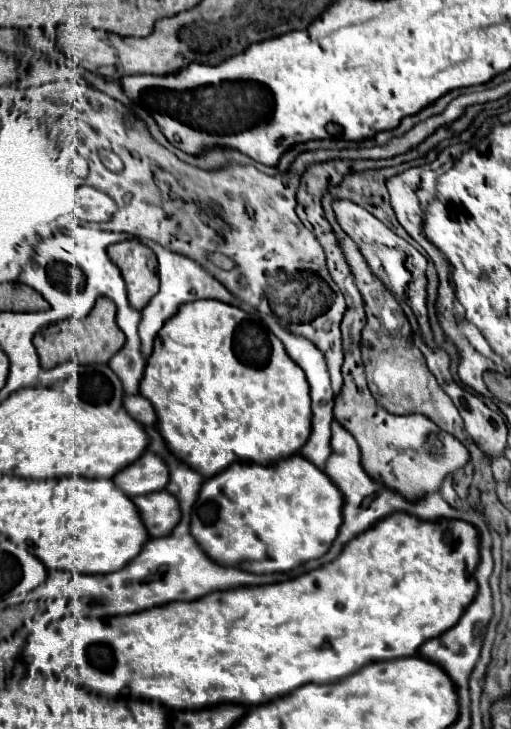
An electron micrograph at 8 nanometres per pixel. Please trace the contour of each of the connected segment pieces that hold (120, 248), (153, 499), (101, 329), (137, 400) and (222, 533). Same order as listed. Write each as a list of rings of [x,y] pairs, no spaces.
[[[137,240],[111,244],[107,248],[107,254],[111,262],[121,270],[129,304],[135,310],[141,310],[159,292],[155,254]]]
[[[161,490],[157,494],[145,494],[133,498],[133,504],[137,506],[141,520],[147,528],[149,538],[159,538],[171,534],[171,530],[177,526],[181,512],[177,500],[167,492]]]
[[[97,298],[95,306],[83,320],[61,320],[37,330],[33,344],[39,354],[41,368],[49,370],[65,360],[73,360],[77,364],[107,364],[109,358],[125,344],[125,334],[119,330],[115,322],[115,304],[109,298]]]
[[[127,394],[123,398],[123,406],[129,414],[133,414],[133,418],[145,426],[153,426],[157,422],[155,410],[151,406],[151,402],[147,398],[143,398],[141,394]]]
[[[299,454],[271,466],[235,462],[221,474],[203,482],[191,514],[191,534],[201,550],[219,566],[237,566],[253,574],[285,572],[329,550],[341,526],[341,506],[343,496],[337,486],[333,486],[325,472]]]

